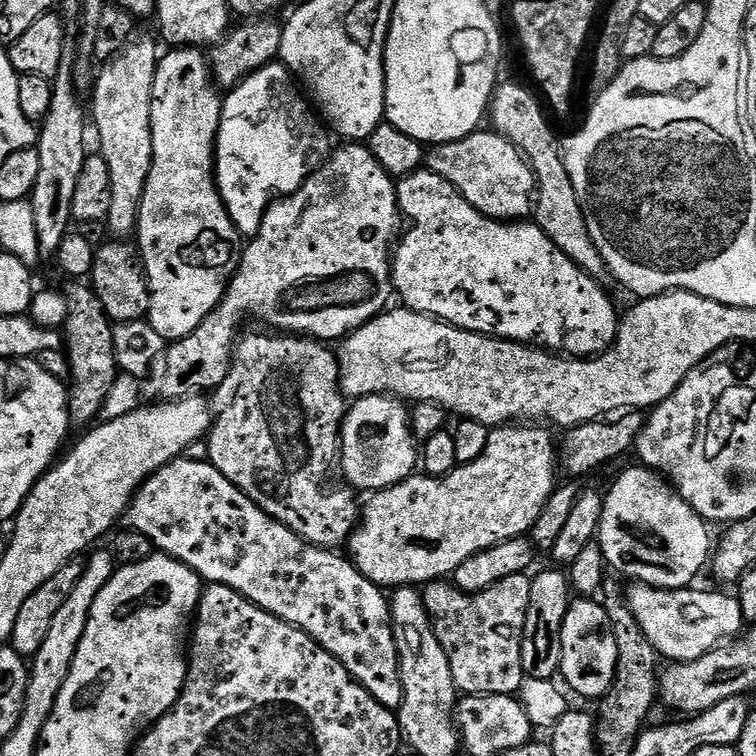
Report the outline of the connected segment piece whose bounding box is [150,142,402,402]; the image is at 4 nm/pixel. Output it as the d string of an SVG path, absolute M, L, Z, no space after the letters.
M344 142L329 155L328 159L316 169L312 175L306 178L306 182L289 196L281 196L275 200L266 210L266 214L262 218L262 226L258 230L258 234L251 237L243 245L240 262L236 265L236 273L233 274L232 280L228 283L228 289L224 292L224 296L220 300L220 305L208 315L194 331L191 332L185 340L177 340L169 343L164 349L164 353L152 363L152 371L150 373L150 381L152 380L152 388L157 392L161 401L180 400L184 396L194 396L197 394L208 394L215 390L220 383L226 378L226 374L232 365L232 354L234 345L238 339L238 333L241 331L240 320L244 320L247 316L253 316L256 320L265 320L269 324L269 329L279 330L284 334L299 334L307 336L313 340L321 342L329 342L328 340L343 341L344 337L350 332L355 332L357 328L361 328L363 324L368 323L381 312L389 307L388 295L393 295L392 287L392 258L394 255L394 245L397 243L398 237L402 232L402 213L400 203L396 197L397 181L386 170L382 170L382 166L378 162L378 158L374 158L374 154L370 154L367 146L360 142Z

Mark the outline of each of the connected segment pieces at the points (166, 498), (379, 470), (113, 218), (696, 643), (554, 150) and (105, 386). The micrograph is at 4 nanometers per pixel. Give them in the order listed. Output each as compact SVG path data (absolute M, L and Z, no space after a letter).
M181 458L172 460L166 466L162 466L162 470L158 470L153 476L150 476L147 482L137 490L122 520L127 527L132 528L138 534L146 534L146 538L150 538L153 549L159 550L165 556L172 556L175 560L180 560L186 566L190 566L198 573L201 581L207 582L208 584L225 584L226 586L230 586L235 592L242 594L247 600L252 604L256 604L262 610L266 610L270 614L274 614L278 618L282 618L286 622L290 622L291 624L295 624L296 627L301 628L310 638L314 638L314 642L318 642L318 646L322 646L322 650L334 654L334 658L338 658L338 662L342 662L342 666L346 666L349 674L379 704L393 710L399 709L402 698L404 697L404 691L402 690L402 682L400 681L398 650L396 649L394 634L392 633L392 609L390 607L389 597L385 595L380 585L366 579L357 570L356 565L352 563L347 555L341 554L336 550L320 548L316 544L308 544L298 534L294 534L294 530L290 530L282 522L270 518L250 497L242 494L242 490L238 486L234 486L230 482L230 478L222 475L208 460L192 461Z
M361 396L353 399L347 405L344 422L340 426L340 458L338 461L339 471L344 471L343 479L347 481L353 489L364 494L380 492L384 488L394 486L402 482L408 476L413 475L418 468L418 460L412 455L417 455L418 441L412 431L410 423L410 412L399 399L390 396Z
M137 35L127 48L116 53L95 77L90 116L96 119L100 135L99 155L110 166L110 214L106 227L116 238L128 238L137 231L140 222L140 203L146 190L146 178L154 158L154 142L150 126L150 106L154 90L154 74L158 63L156 44L148 36Z
M632 582L627 585L626 597L638 626L642 626L642 634L668 662L702 658L702 654L739 636L746 627L739 599L724 592L699 592L696 586L655 588Z
M501 83L492 93L491 127L505 136L532 167L532 173L536 176L534 223L548 235L554 246L558 246L558 250L562 250L562 254L566 254L566 258L570 258L570 262L583 268L594 279L603 281L609 275L608 267L598 246L594 246L594 238L590 238L574 182L570 182L570 174L566 170L561 141L558 136L556 140L556 132L548 125L540 109L541 101L537 100L532 97L530 89L520 84Z
M72 282L69 284L72 285L70 285L69 288L65 287L63 289L68 313L66 314L64 327L62 329L62 336L66 341L68 374L70 377L70 383L67 385L68 418L73 425L88 423L88 425L91 425L93 421L99 417L103 403L106 402L106 396L109 394L110 388L113 386L118 373L116 355L114 354L114 338L112 337L114 324L113 321L109 320L106 313L104 313L102 302L98 302L96 293L92 291L87 283Z

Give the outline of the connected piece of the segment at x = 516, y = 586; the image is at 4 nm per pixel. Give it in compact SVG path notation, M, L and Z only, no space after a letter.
M522 572L514 574L510 578L502 578L497 584L481 592L464 592L461 588L457 588L455 583L449 582L447 579L434 580L430 584L423 585L424 605L428 611L428 617L432 619L434 634L438 638L438 642L442 642L442 650L446 650L446 662L450 662L450 674L454 674L457 693L464 696L516 696L519 693L520 685L525 680L524 667L522 666L522 638L526 626L526 610L530 606L531 585L531 579Z

